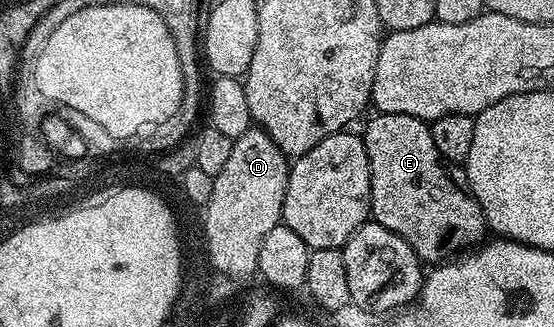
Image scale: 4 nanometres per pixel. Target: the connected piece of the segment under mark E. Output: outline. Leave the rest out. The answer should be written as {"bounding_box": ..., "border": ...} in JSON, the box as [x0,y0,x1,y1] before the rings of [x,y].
{"bounding_box":[361,112,488,266],"border":[[[380,112],[372,117],[367,129],[362,129],[361,132],[371,175],[370,219],[385,226],[385,230],[393,230],[393,234],[405,238],[405,242],[413,246],[420,261],[431,266],[476,247],[488,235],[487,219],[483,217],[483,211],[474,194],[461,183],[460,173],[458,176],[455,173],[458,171],[448,164],[437,150],[430,123],[413,118],[409,114]]]}

